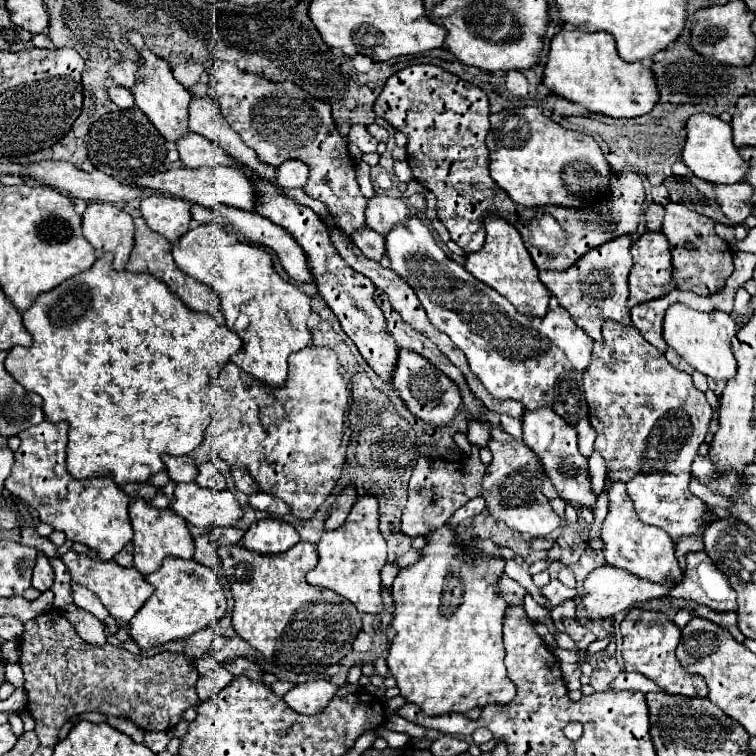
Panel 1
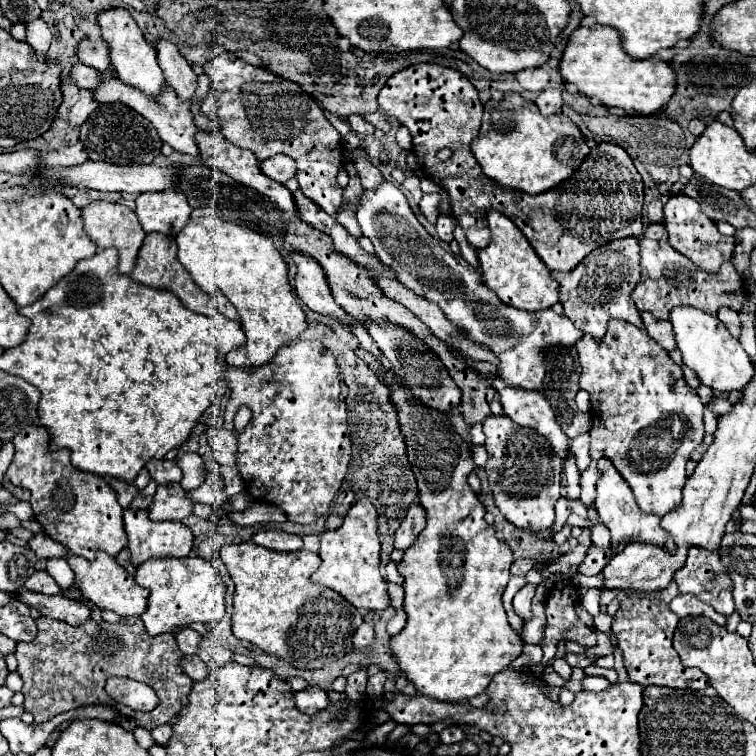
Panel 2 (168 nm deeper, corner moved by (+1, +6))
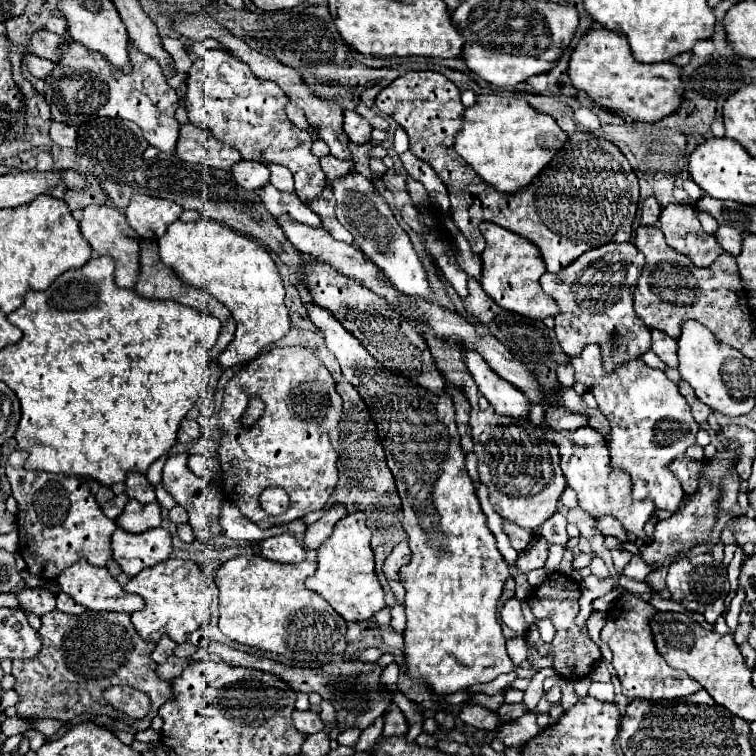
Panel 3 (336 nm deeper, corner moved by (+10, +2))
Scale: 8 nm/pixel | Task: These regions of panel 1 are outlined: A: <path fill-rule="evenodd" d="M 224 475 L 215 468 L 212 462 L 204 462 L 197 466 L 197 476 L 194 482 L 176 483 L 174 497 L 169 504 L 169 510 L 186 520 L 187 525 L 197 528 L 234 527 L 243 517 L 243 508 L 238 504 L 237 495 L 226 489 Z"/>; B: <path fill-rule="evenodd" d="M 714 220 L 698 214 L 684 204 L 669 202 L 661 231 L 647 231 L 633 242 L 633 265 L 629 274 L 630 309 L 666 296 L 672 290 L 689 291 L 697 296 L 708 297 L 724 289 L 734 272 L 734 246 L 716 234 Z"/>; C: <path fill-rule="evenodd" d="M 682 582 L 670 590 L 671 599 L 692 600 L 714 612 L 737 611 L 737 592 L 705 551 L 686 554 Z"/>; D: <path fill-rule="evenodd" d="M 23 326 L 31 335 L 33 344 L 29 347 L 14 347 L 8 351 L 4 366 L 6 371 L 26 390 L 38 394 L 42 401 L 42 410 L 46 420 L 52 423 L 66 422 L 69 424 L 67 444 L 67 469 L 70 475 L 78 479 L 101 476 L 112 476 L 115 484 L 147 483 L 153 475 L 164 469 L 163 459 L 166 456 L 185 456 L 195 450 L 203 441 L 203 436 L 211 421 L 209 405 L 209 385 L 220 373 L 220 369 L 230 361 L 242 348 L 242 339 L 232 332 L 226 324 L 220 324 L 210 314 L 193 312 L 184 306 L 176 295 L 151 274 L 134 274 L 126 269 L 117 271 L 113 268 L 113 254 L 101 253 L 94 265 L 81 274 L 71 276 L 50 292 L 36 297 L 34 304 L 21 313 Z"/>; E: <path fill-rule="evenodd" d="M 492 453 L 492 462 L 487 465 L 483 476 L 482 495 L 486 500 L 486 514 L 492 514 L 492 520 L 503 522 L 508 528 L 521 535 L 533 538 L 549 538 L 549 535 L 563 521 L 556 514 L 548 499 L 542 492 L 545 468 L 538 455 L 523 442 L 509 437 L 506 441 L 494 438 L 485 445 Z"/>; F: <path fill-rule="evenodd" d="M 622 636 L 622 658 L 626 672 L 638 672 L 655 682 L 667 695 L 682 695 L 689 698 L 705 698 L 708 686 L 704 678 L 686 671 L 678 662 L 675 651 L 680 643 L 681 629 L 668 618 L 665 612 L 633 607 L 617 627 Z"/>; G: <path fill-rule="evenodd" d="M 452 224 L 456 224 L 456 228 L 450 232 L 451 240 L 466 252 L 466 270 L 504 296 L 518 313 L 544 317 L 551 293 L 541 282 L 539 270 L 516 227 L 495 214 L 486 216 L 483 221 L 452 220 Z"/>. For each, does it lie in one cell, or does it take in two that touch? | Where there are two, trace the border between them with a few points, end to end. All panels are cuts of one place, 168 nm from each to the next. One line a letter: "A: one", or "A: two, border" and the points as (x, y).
A: two, border (193, 482), (209, 489), (225, 489)
B: two, border (662, 231), (667, 240), (671, 255), (672, 280), (677, 288)
C: one
D: one
E: one
F: one
G: two, border (483, 221), (483, 244), (477, 251), (466, 255)

